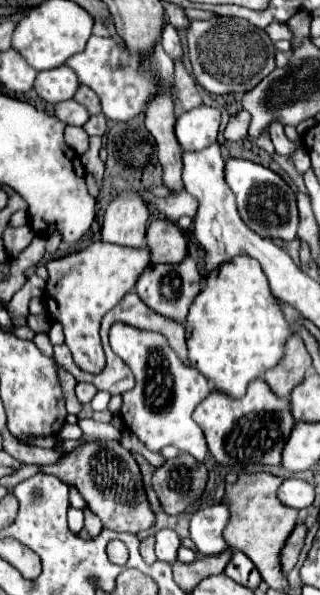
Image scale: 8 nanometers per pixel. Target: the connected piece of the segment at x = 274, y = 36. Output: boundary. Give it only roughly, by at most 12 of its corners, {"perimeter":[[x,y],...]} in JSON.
{"perimeter":[[273,22],[265,28],[272,41],[291,40],[285,24]]}

